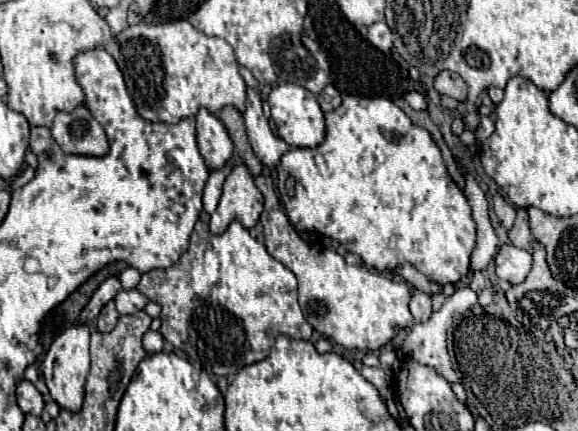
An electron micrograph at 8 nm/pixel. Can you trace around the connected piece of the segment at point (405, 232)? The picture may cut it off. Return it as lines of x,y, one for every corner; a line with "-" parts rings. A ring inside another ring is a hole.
345,95
343,103
339,105
339,109
335,109
331,113
325,113
325,139
323,139
323,143
319,143
313,149
289,149
287,153
283,153
283,157
281,157
279,165
277,165
277,171
279,171
279,193
281,193
281,201
283,201
283,207
287,211
289,221
295,225
295,229
299,229
299,231
317,231
321,235
337,239
339,243
345,245
347,251
357,253
367,267
377,269
377,271
395,271
395,267
399,263
411,263
417,271
421,271
423,275
427,275
431,281
435,281
439,285
457,283
461,277
467,275
467,271
469,271
469,255
471,255
471,251
475,247
475,221
471,219
471,209
467,205
467,199
465,199
463,191
449,177
449,173
447,173
447,169
443,165
443,159
441,159
441,151
433,143
431,135
425,129
413,125
411,119
393,101
389,101
385,97
355,97
355,95
-
357,119
373,119
373,131
359,127
-
383,131
399,133
399,135
403,135
403,139
397,141
397,143
387,141
387,137
385,137
-
287,177
295,179
295,197
293,199
287,197
287,191
285,191

